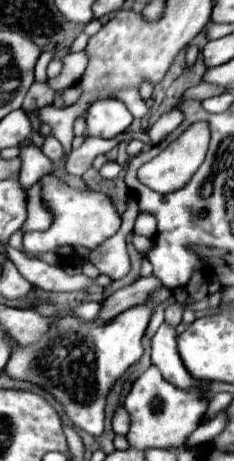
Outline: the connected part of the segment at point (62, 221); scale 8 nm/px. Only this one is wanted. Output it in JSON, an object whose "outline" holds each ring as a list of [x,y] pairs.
{"outline":[[[51,174],[41,179],[42,201],[54,214],[50,228],[42,233],[26,233],[24,249],[28,255],[54,253],[58,245],[84,245],[96,249],[100,243],[110,239],[120,229],[120,217],[112,205],[112,201],[98,191],[76,191],[66,183],[57,180]]]}

